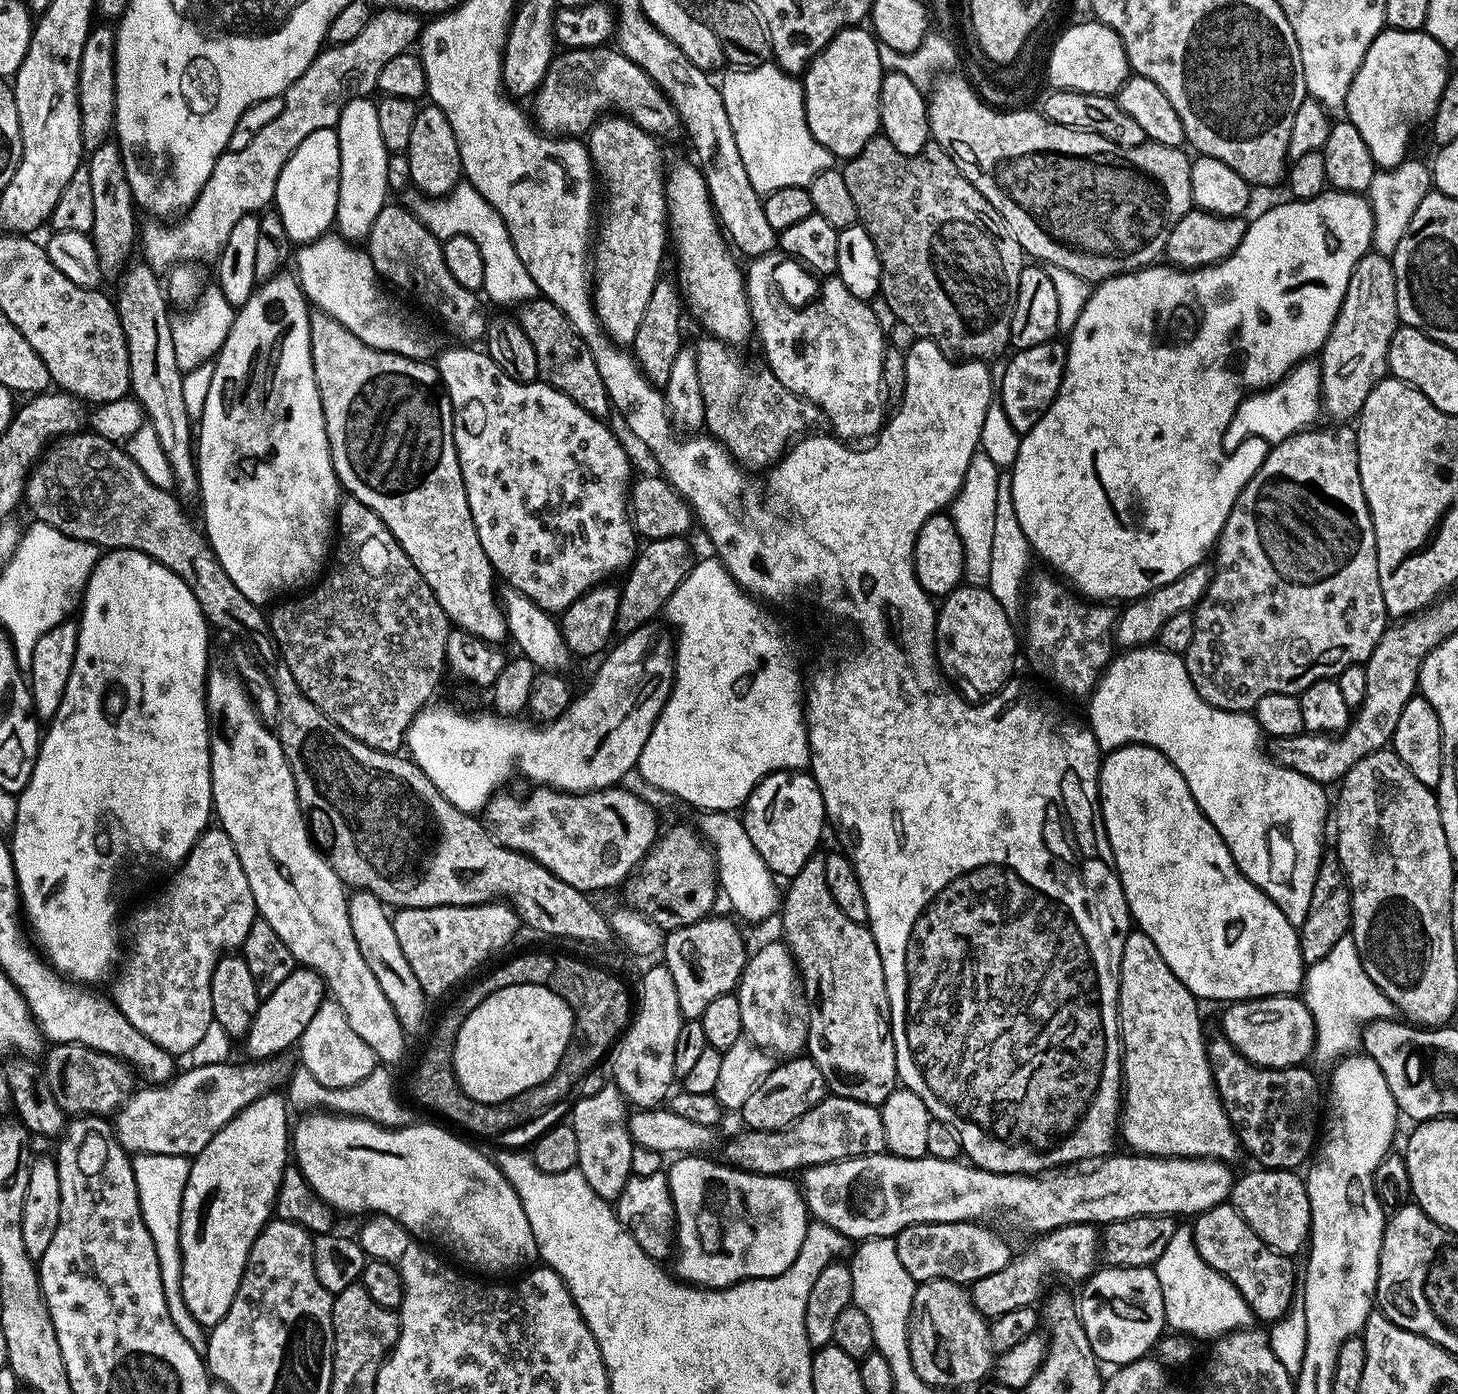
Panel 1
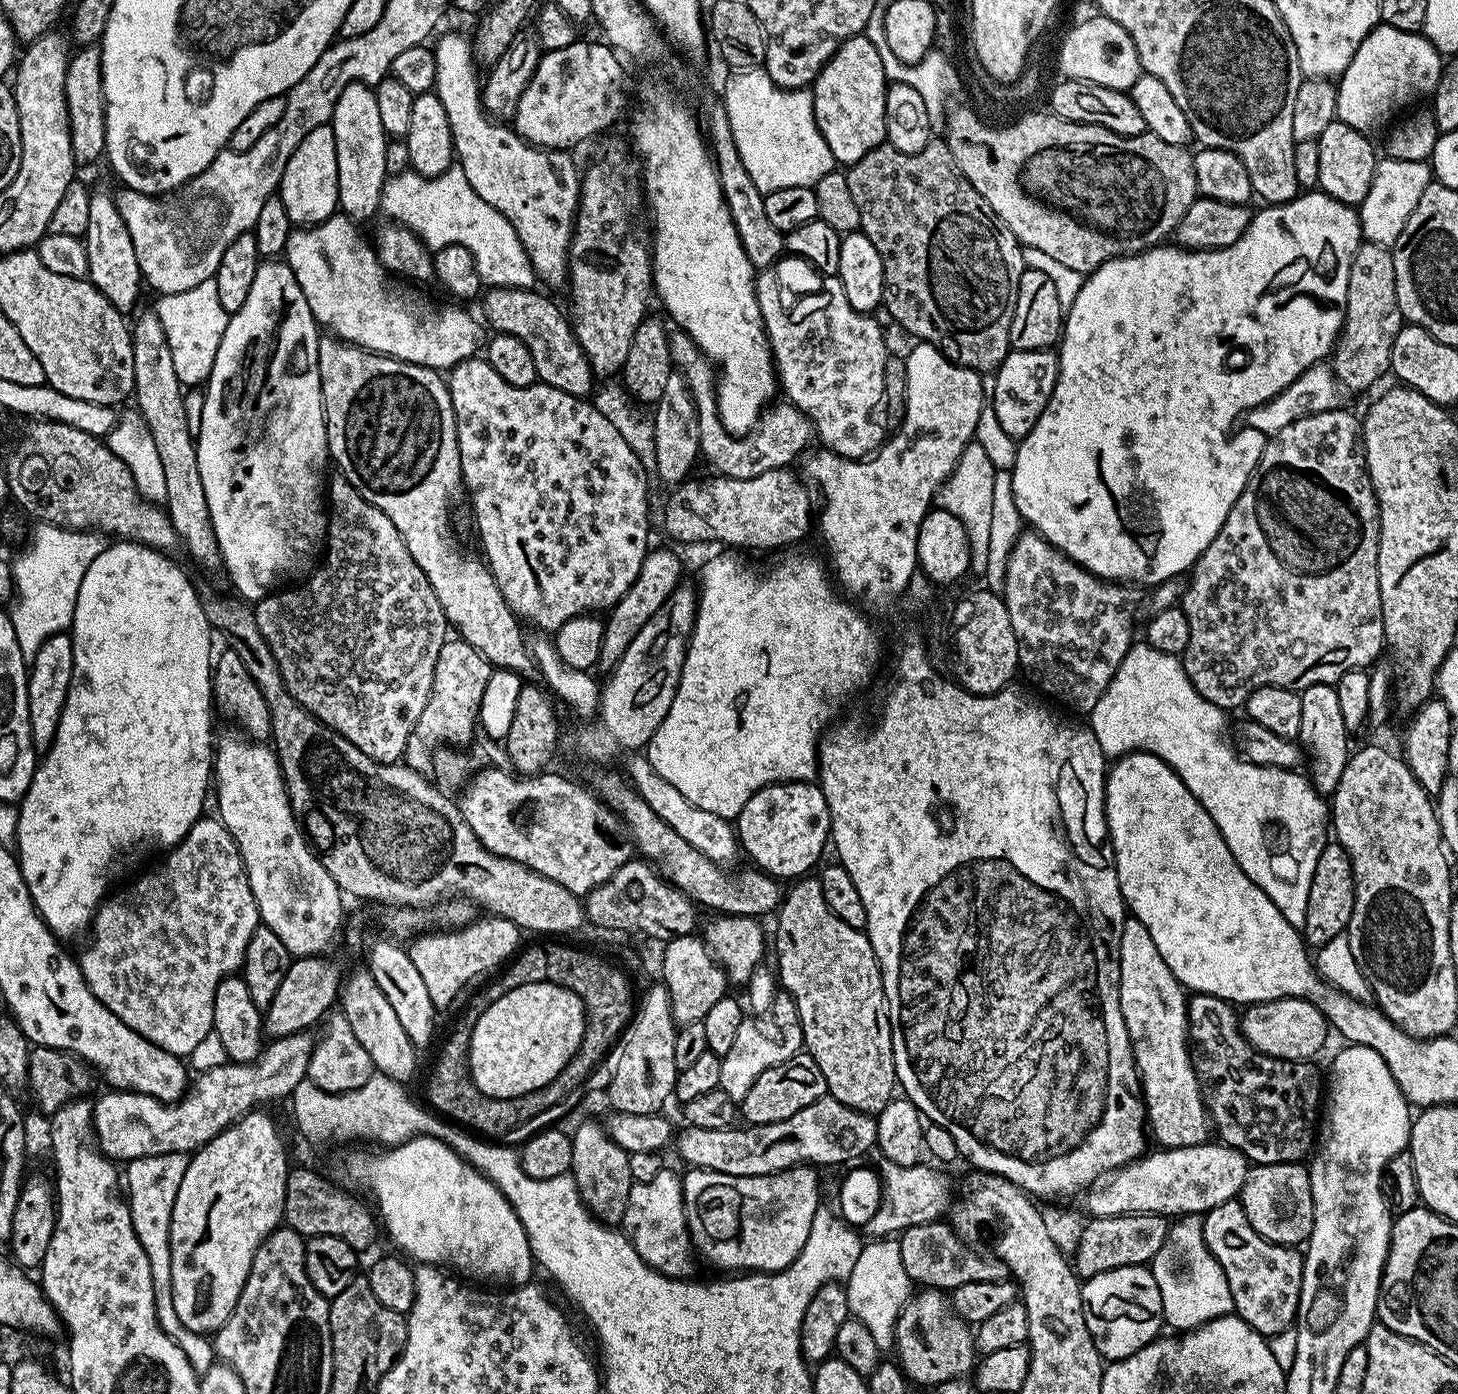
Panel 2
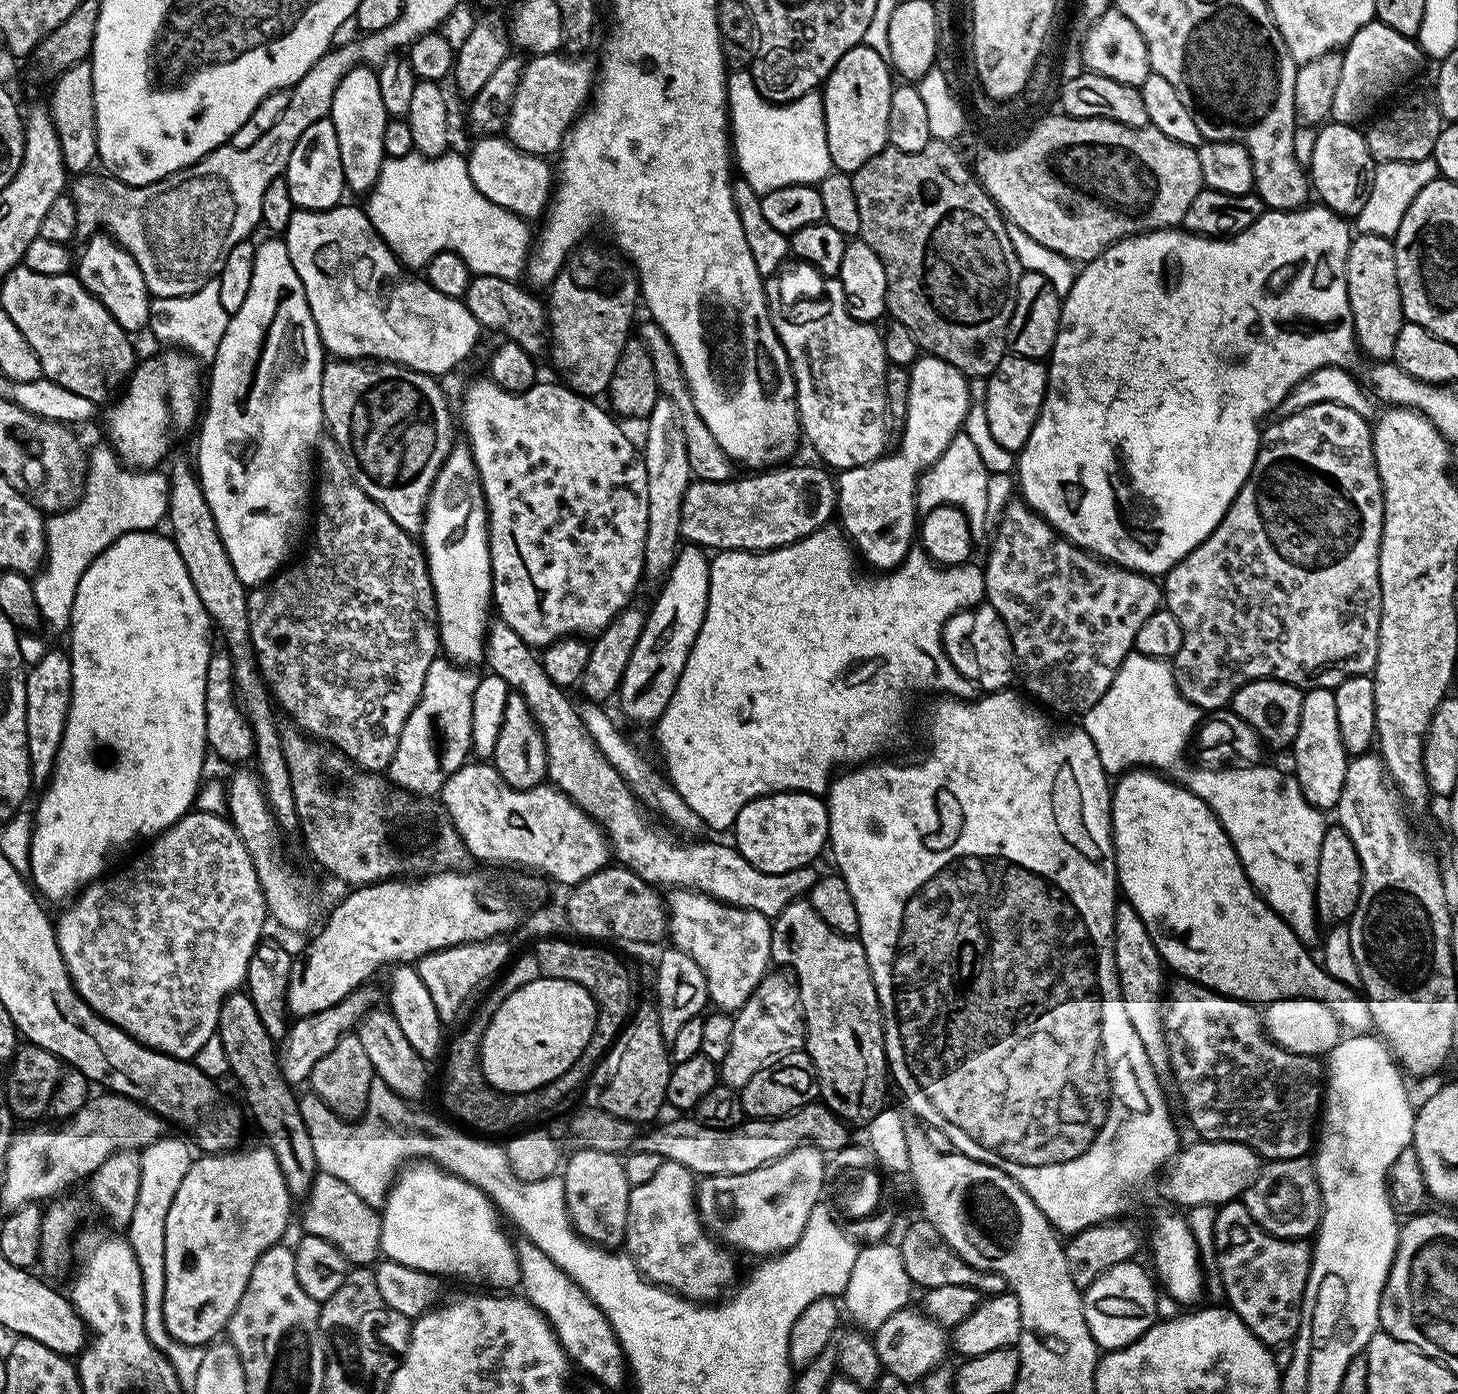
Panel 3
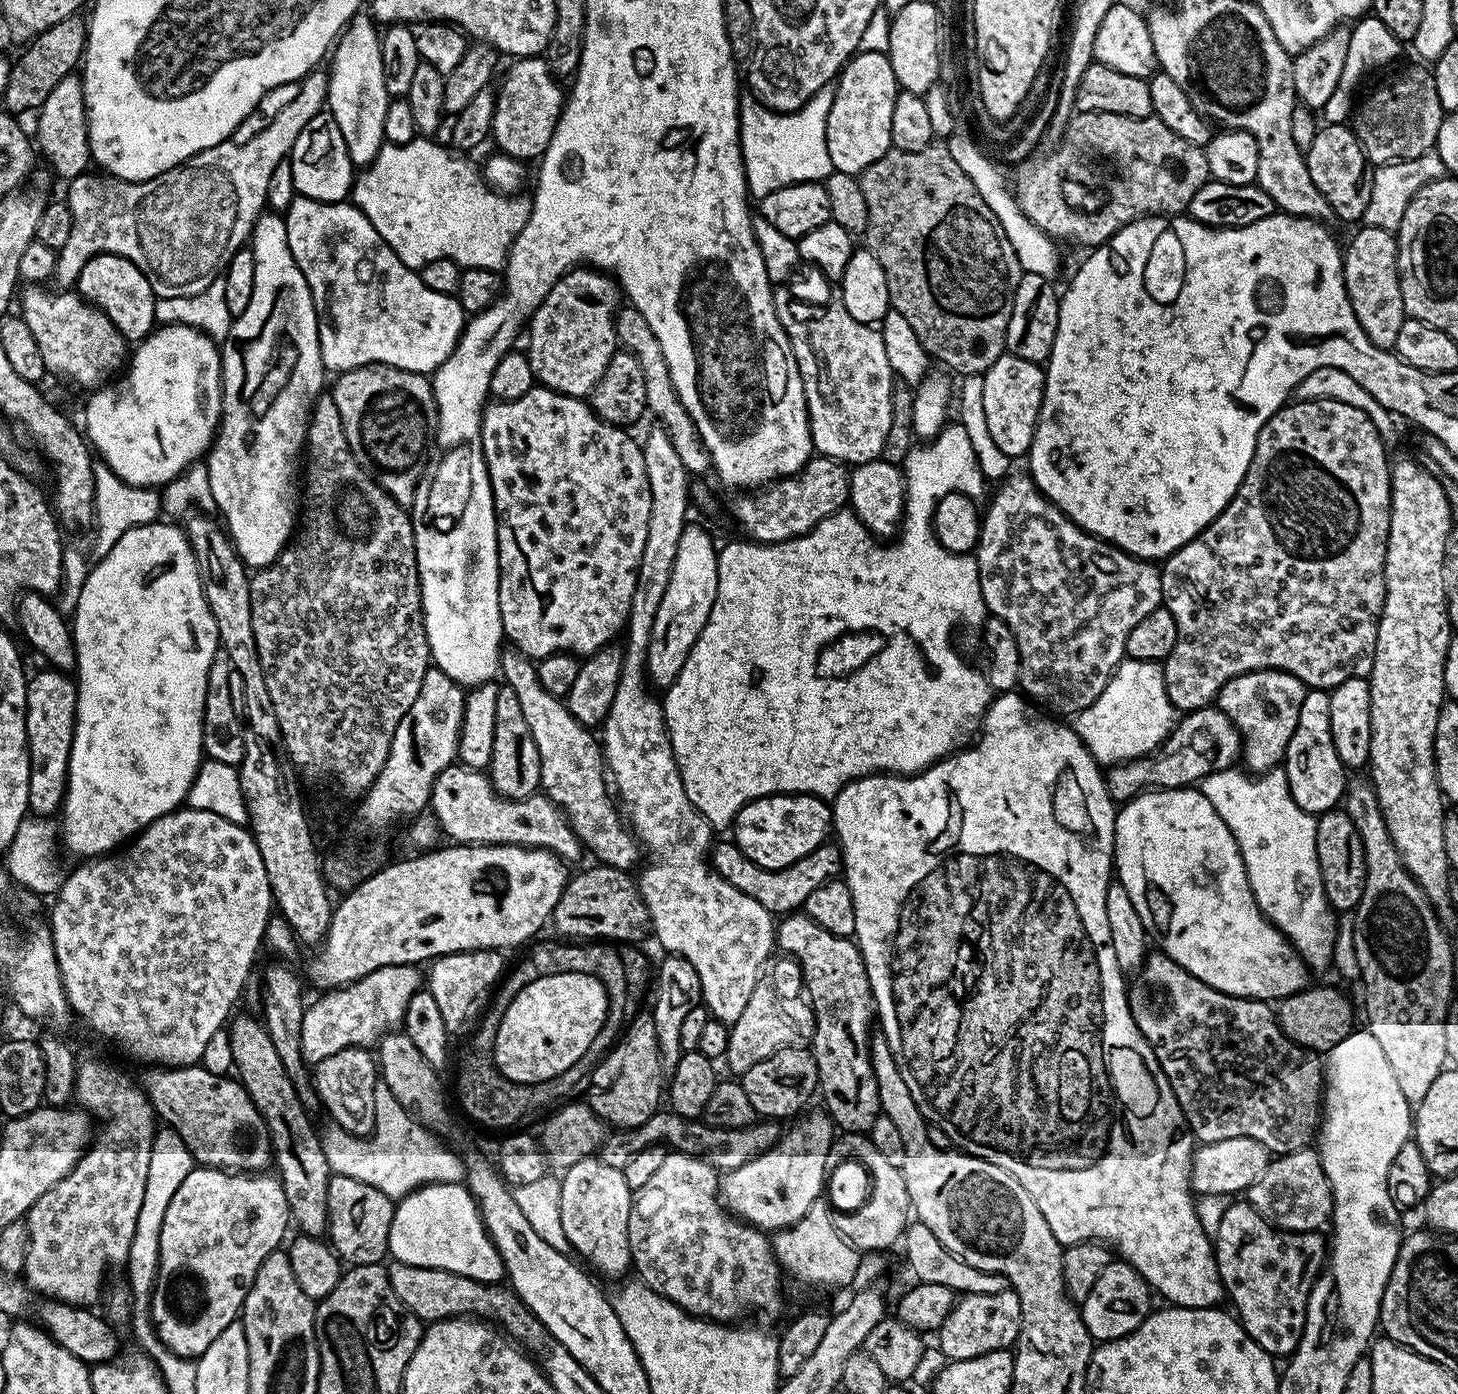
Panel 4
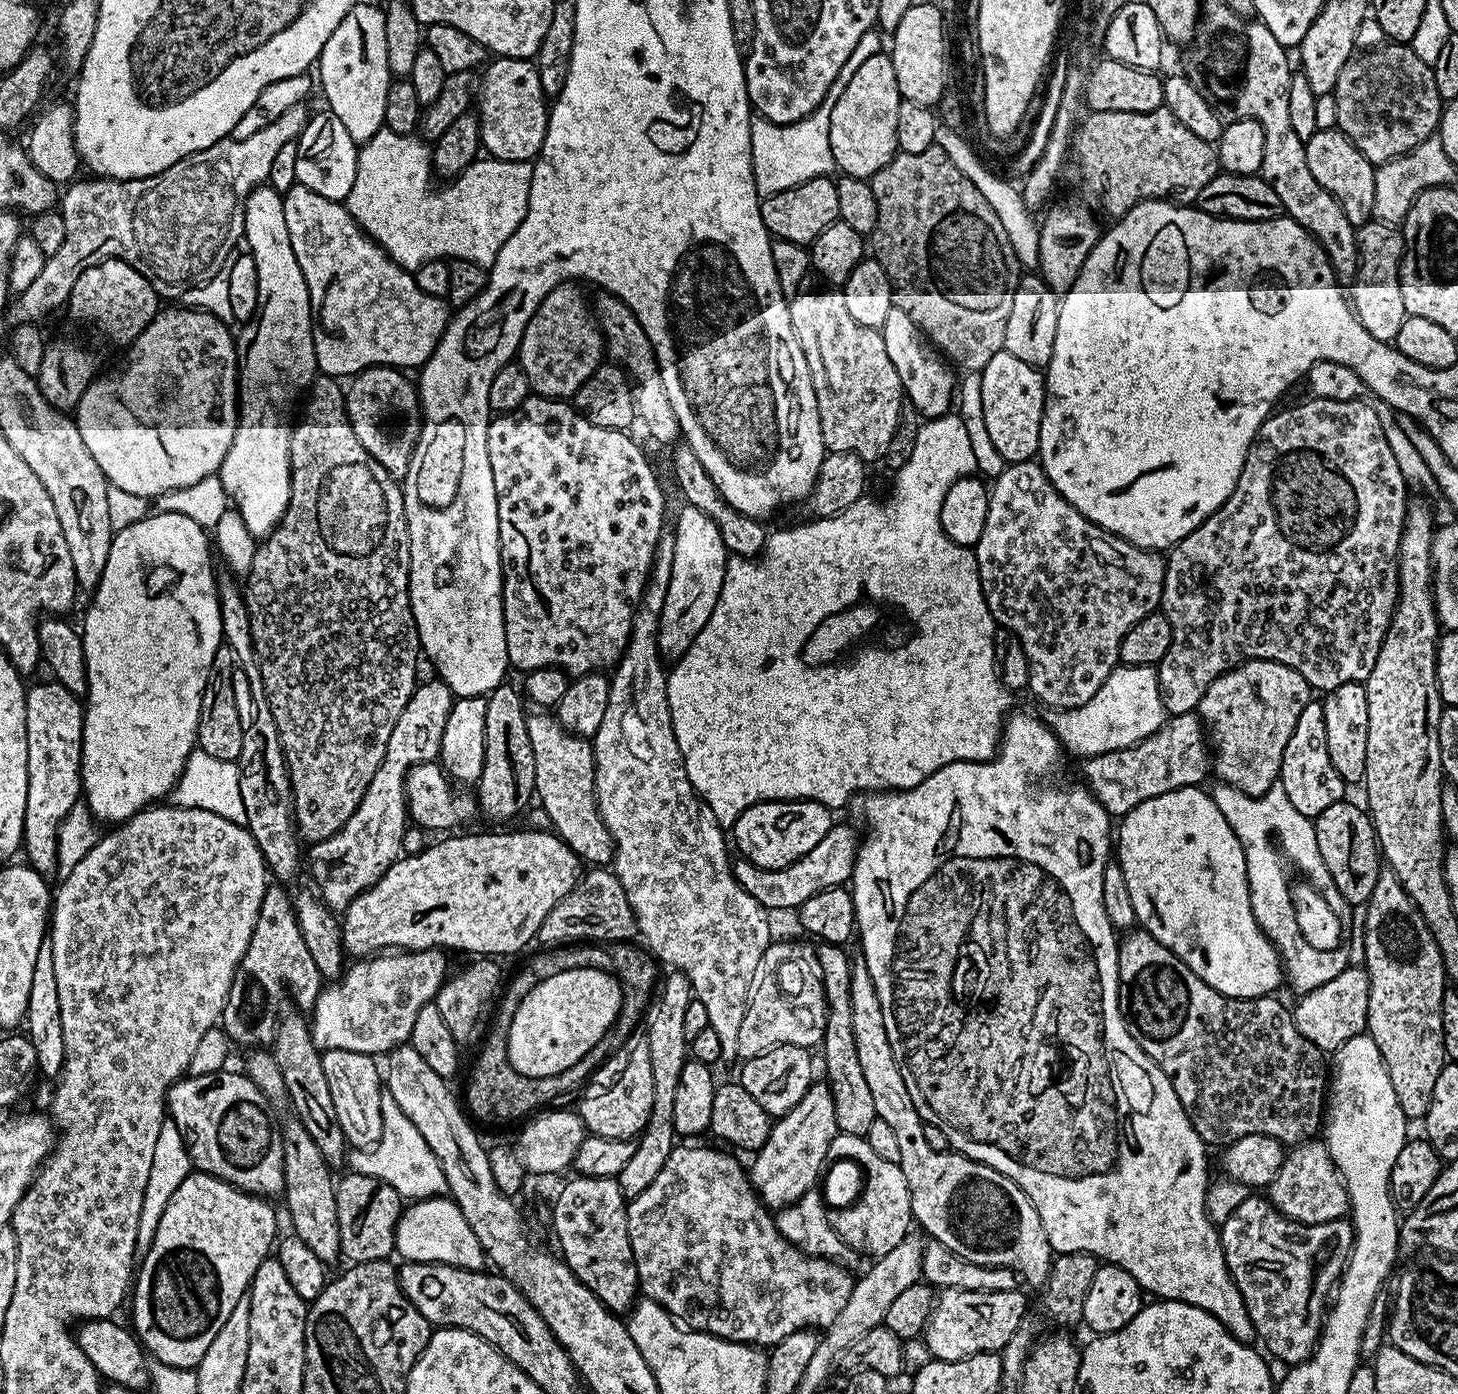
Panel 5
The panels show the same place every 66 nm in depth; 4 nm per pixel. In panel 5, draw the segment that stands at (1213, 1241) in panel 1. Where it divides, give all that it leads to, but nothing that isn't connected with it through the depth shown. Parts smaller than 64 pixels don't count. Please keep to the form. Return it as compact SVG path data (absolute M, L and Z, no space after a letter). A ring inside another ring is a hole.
M1249 1194L1246 1202L1242 1202L1242 1206L1238 1206L1238 1210L1234 1210L1234 1214L1219 1225L1219 1230L1226 1266L1242 1294L1242 1302L1246 1302L1246 1310L1250 1314L1250 1322L1254 1322L1259 1343L1268 1347L1269 1357L1277 1356L1285 1360L1288 1366L1301 1364L1316 1349L1316 1341L1322 1331L1322 1308L1320 1312L1316 1283L1320 1280L1320 1272L1331 1270L1332 1256L1343 1261L1351 1253L1354 1239L1351 1223L1341 1218L1329 1224L1299 1224L1297 1220L1282 1215L1263 1195Z

